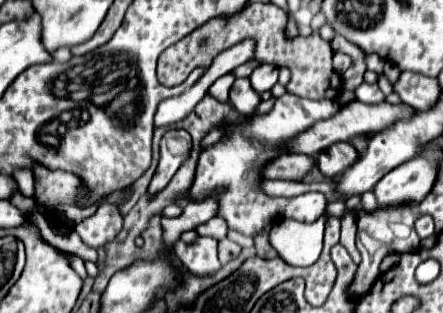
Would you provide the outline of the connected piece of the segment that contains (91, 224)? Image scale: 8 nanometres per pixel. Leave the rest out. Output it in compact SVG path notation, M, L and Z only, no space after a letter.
M103 204L91 218L87 218L81 224L75 224L75 232L87 242L91 248L99 248L121 232L123 216L113 204Z

